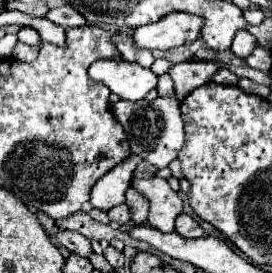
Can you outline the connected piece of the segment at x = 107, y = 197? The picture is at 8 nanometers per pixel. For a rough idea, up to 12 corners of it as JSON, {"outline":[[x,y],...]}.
{"outline":[[141,157],[115,165],[97,185],[89,203],[101,211],[121,205]]}

